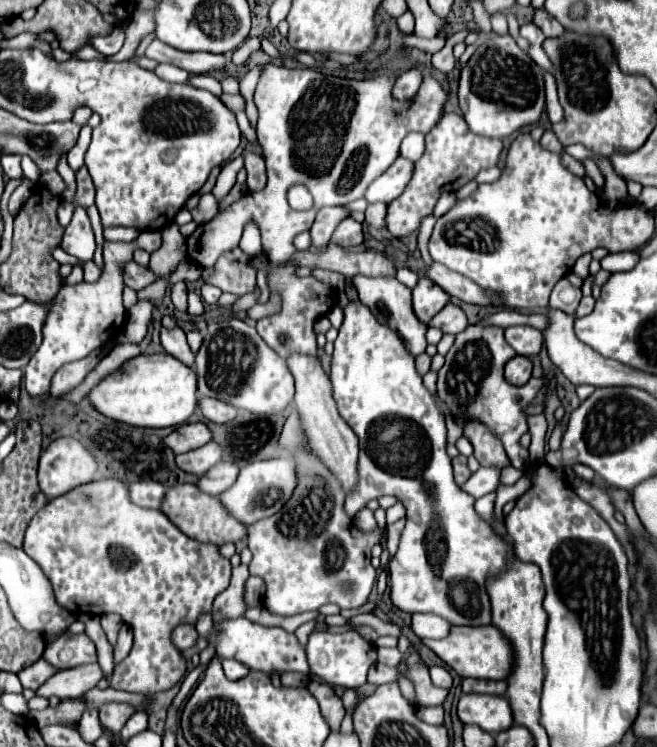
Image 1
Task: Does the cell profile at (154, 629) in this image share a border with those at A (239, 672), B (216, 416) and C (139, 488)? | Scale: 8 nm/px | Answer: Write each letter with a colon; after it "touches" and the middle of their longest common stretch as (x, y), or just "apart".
A: apart
B: apart
C: touches (135, 502)

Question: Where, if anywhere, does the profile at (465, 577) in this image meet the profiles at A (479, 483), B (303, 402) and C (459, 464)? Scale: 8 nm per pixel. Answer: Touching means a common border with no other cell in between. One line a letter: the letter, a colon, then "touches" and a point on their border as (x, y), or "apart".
A: touches (468, 493)
B: touches (349, 427)
C: touches (452, 474)

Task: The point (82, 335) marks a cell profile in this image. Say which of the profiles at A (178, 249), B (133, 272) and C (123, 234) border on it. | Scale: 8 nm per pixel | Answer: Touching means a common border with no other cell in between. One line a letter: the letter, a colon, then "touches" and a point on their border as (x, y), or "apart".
A: touches (160, 245)
B: touches (123, 272)
C: touches (124, 241)

